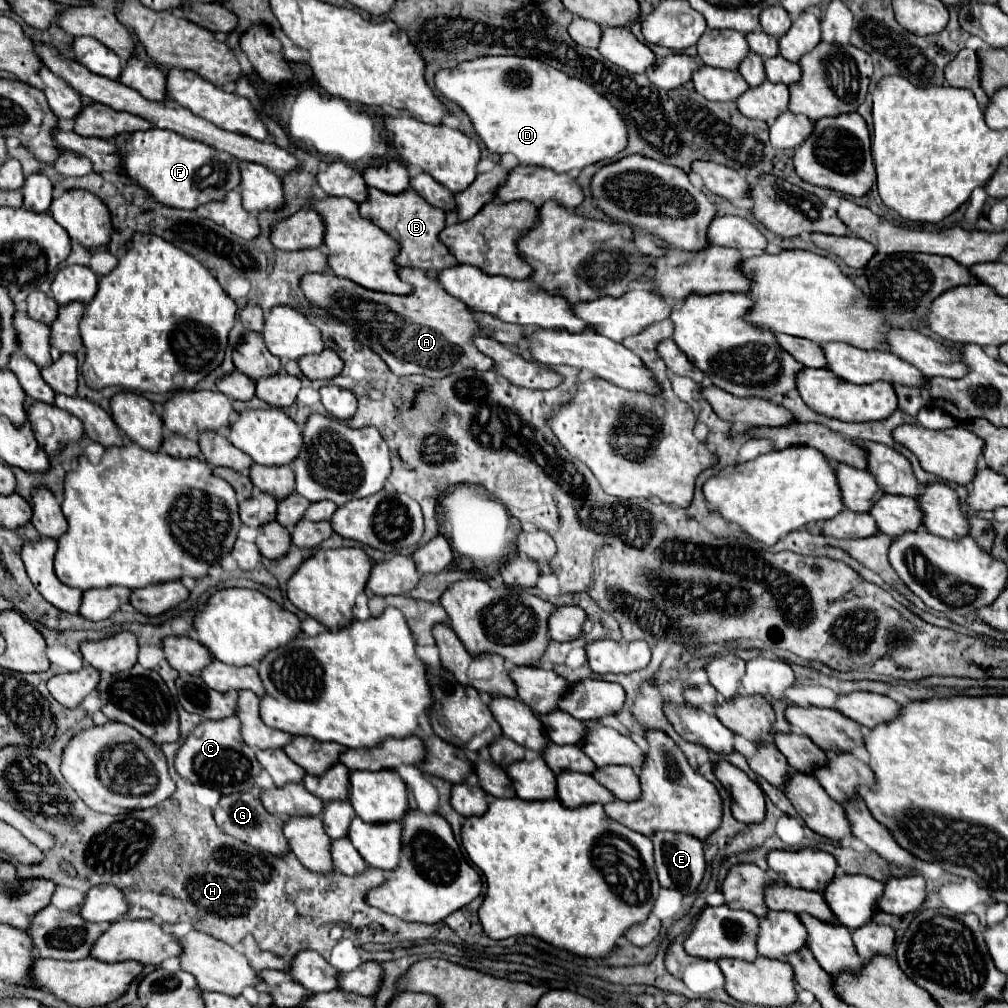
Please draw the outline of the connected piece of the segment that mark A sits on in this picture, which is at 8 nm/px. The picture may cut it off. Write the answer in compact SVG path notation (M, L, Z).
M397 266L397 274L403 282L413 286L411 294L397 296L367 290L347 278L335 276L333 272L305 274L301 278L301 290L313 306L321 306L339 322L353 328L357 324L355 340L381 356L395 376L423 374L429 378L443 378L465 368L491 370L493 360L481 354L471 342L473 332L477 332L477 322L469 318L469 308L441 290L441 286L419 268Z

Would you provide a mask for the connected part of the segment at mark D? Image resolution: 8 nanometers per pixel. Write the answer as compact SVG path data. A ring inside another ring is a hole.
M481 56L461 62L455 68L439 70L435 74L435 88L469 116L473 130L485 142L489 152L511 152L517 156L519 164L541 166L555 172L581 170L589 164L613 158L627 142L625 122L609 100L601 98L589 84L555 70L537 58Z

